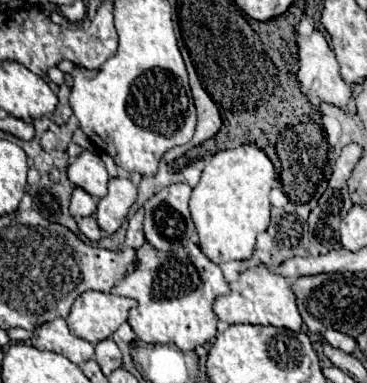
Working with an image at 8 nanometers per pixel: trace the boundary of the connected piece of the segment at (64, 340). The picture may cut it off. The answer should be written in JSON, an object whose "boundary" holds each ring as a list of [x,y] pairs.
{"boundary":[[[56,318],[52,322],[36,328],[36,345],[38,350],[49,350],[64,354],[74,364],[84,364],[94,358],[94,346],[68,330],[64,318]]]}

